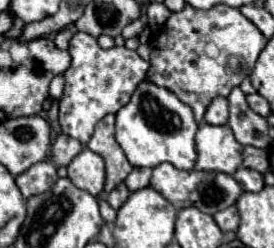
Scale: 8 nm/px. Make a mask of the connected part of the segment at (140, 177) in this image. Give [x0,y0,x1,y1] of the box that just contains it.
[124,167,152,193]

